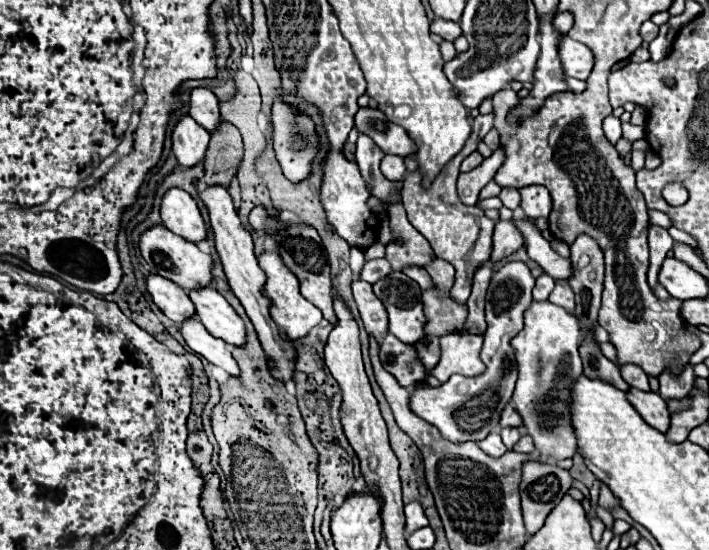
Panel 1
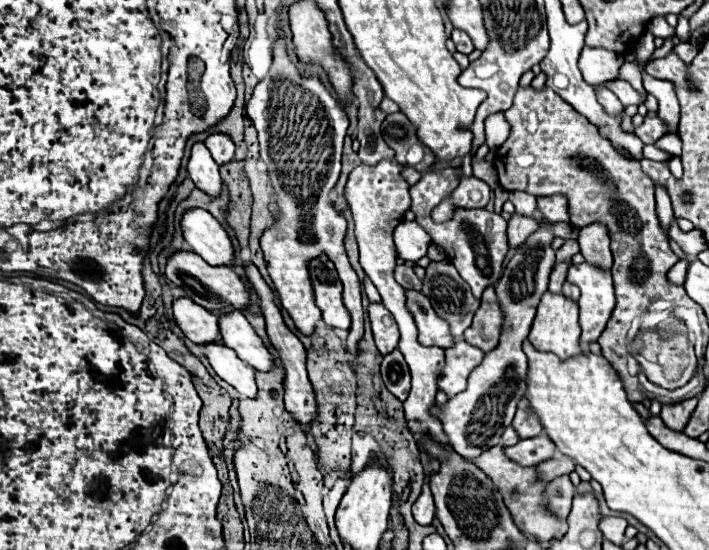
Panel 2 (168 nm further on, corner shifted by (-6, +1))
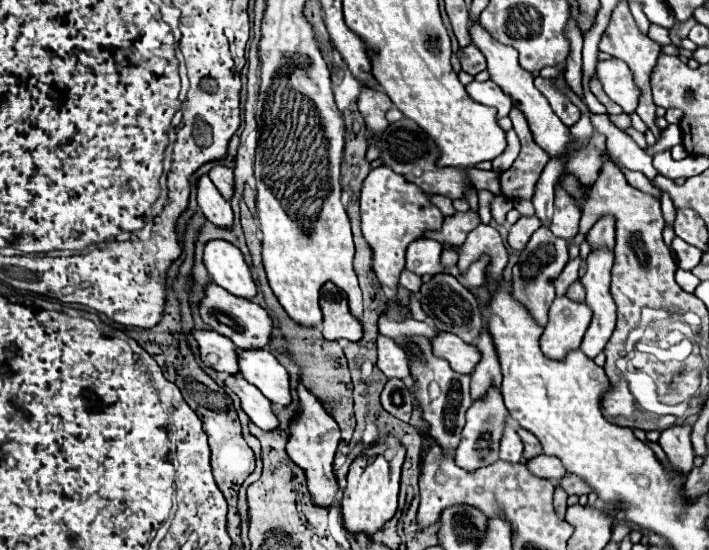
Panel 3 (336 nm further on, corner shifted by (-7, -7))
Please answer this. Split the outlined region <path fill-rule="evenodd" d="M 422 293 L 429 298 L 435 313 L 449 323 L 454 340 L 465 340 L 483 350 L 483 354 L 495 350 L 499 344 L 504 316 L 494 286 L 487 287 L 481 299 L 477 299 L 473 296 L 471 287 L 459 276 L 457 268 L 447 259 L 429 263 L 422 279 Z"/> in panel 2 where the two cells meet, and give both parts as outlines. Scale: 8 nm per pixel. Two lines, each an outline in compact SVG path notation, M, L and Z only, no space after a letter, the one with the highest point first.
M448 259L429 263L422 279L422 293L429 298L435 313L449 323L454 340L464 340L464 332L471 326L481 301L473 296L471 287L467 286L465 280L459 276L457 268Z
M494 286L487 287L480 301L473 322L464 332L463 337L466 343L487 354L494 351L499 344L504 316Z

